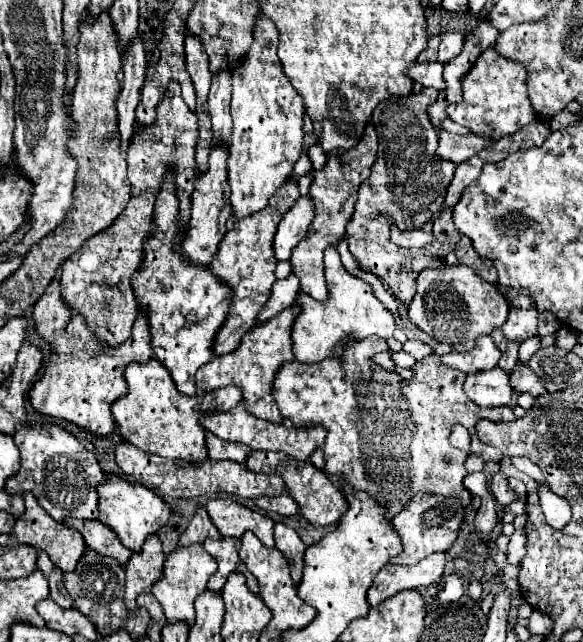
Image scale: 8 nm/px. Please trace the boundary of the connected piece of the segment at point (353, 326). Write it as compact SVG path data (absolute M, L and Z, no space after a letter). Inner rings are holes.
M335 246L325 248L325 280L327 280L327 288L329 288L329 298L325 302L313 300L309 294L299 292L299 296L295 298L295 304L301 308L299 316L295 318L293 326L291 326L291 336L293 336L293 354L299 362L315 362L315 356L333 356L341 352L339 342L347 340L347 334L355 334L357 338L365 338L365 336L381 336L381 338L389 338L395 332L395 322L393 322L393 314L375 298L371 286L359 278L355 278L353 274L349 274L345 270L345 266L341 264L339 252Z

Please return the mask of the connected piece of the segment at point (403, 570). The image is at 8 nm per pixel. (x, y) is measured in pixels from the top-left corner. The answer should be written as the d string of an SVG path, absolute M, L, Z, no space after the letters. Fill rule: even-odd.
M439 552L433 556L427 556L421 560L421 564L415 566L395 566L387 564L377 574L377 580L371 584L367 592L367 600L371 606L379 606L383 600L395 596L401 590L415 590L421 586L429 586L433 582L439 582L445 572L447 552Z

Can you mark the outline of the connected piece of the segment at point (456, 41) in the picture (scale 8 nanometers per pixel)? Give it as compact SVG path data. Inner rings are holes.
M443 32L441 34L441 44L439 44L439 54L437 54L437 62L439 64L447 64L449 60L453 60L463 48L463 36L457 32Z

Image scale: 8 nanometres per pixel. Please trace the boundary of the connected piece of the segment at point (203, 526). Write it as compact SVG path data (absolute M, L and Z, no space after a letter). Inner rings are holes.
M201 506L197 510L197 514L193 516L193 520L189 522L187 530L181 534L181 546L191 546L191 544L203 544L207 538L213 538L213 540L219 540L221 534L217 532L217 528L213 526L213 522L209 520L205 508Z

